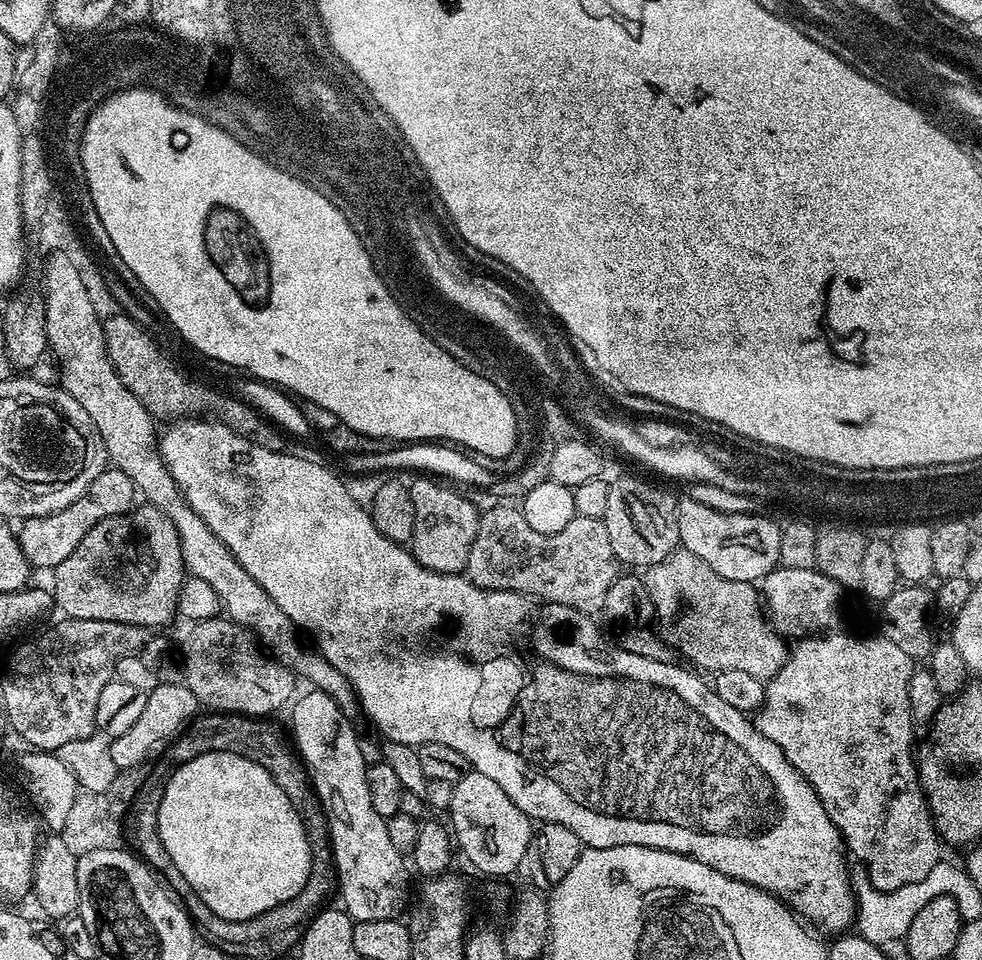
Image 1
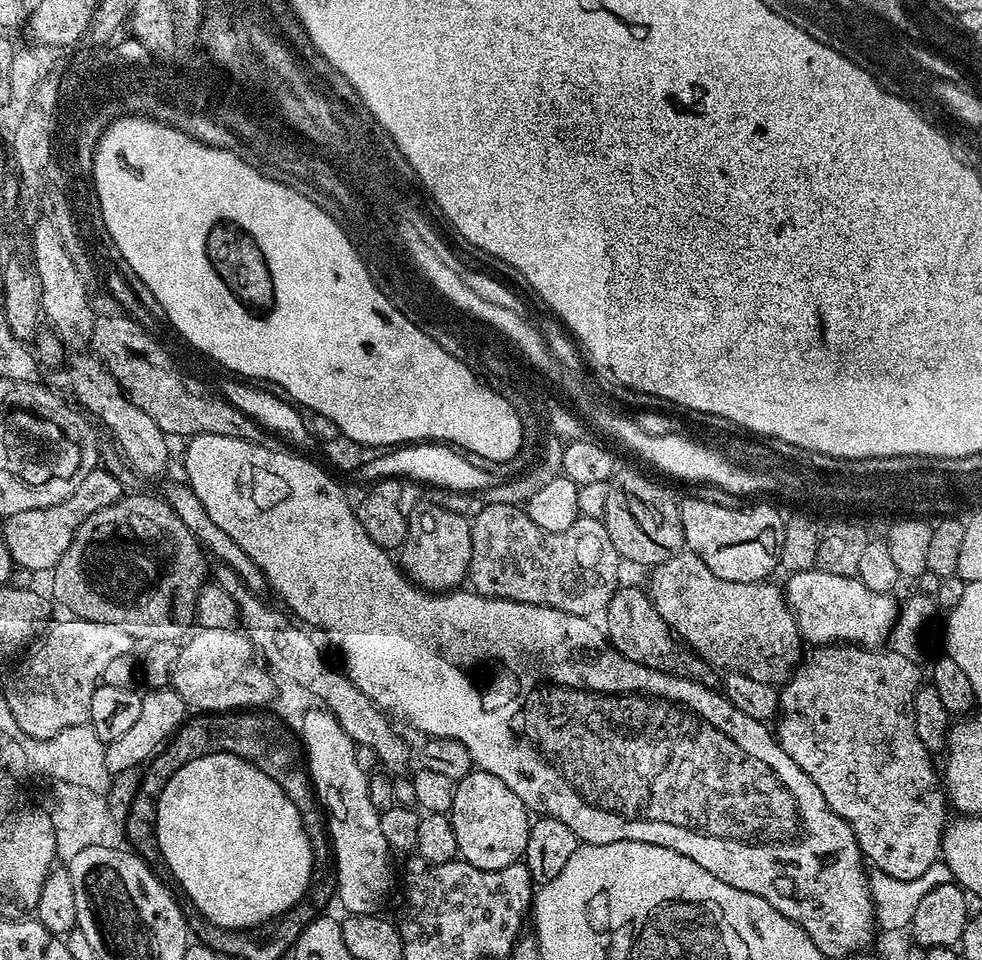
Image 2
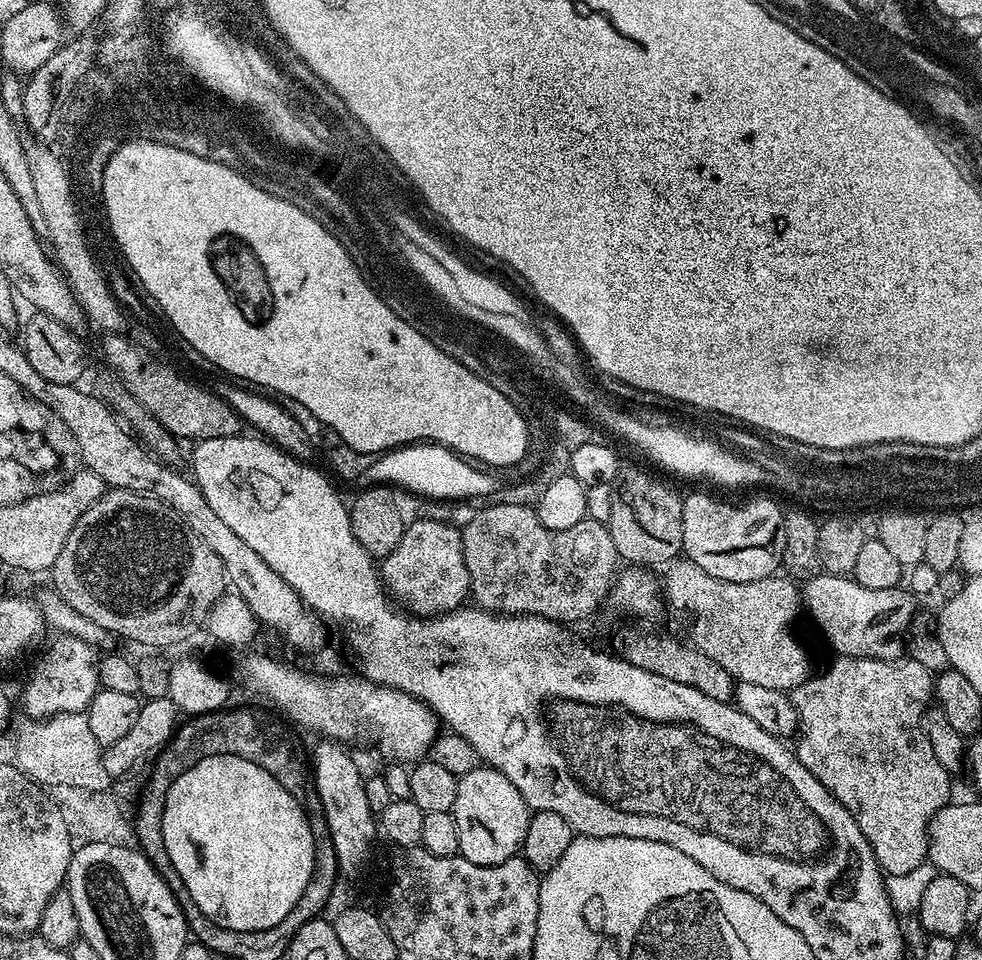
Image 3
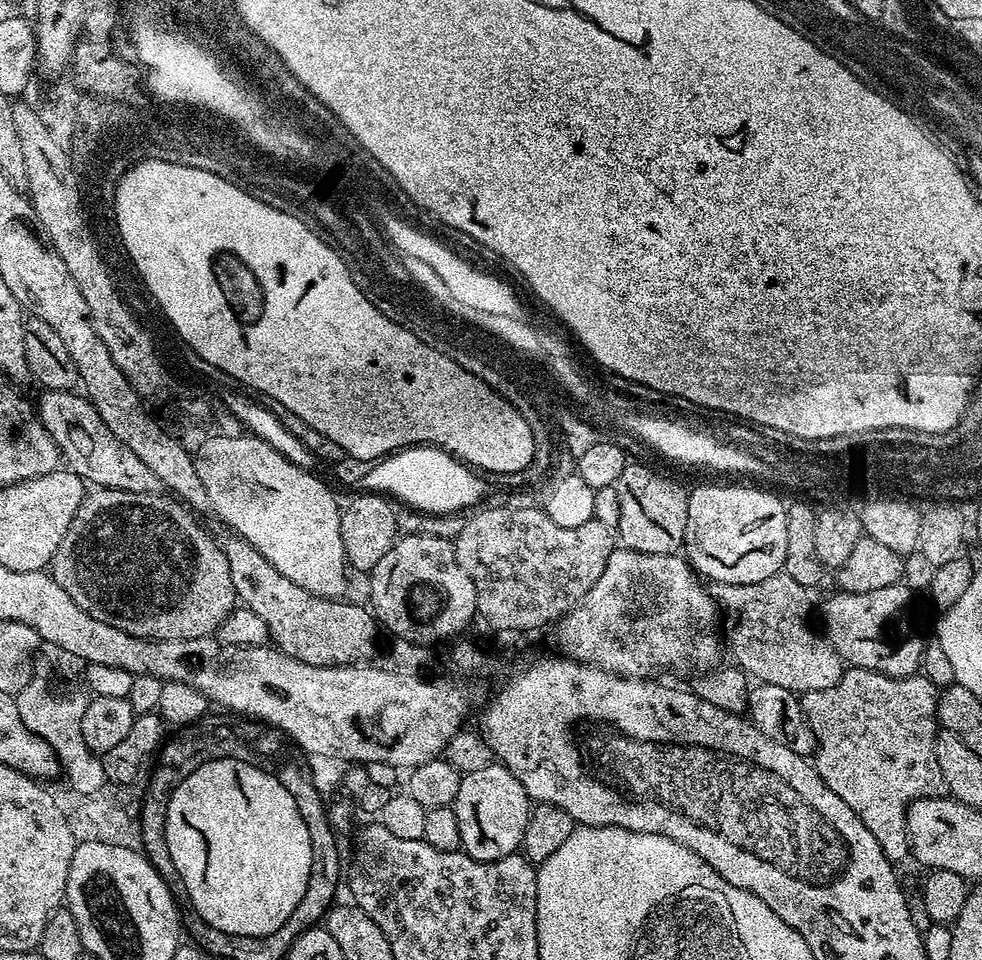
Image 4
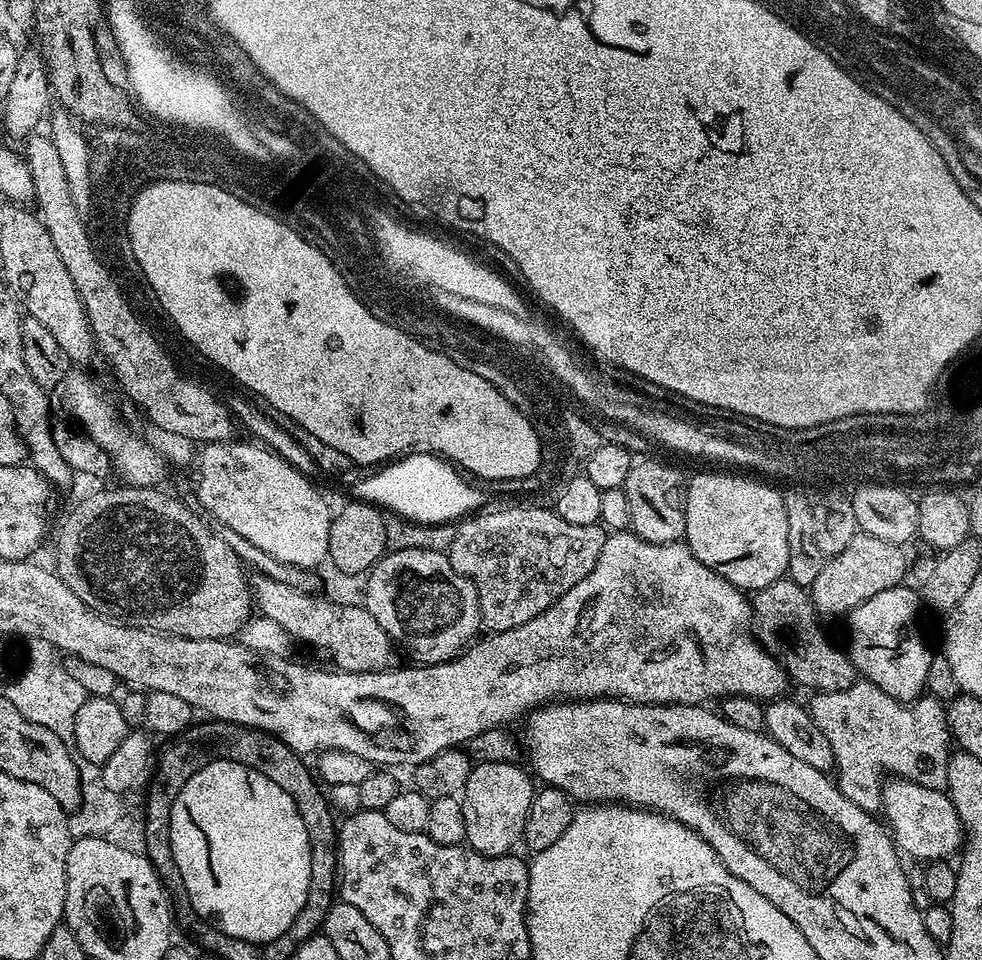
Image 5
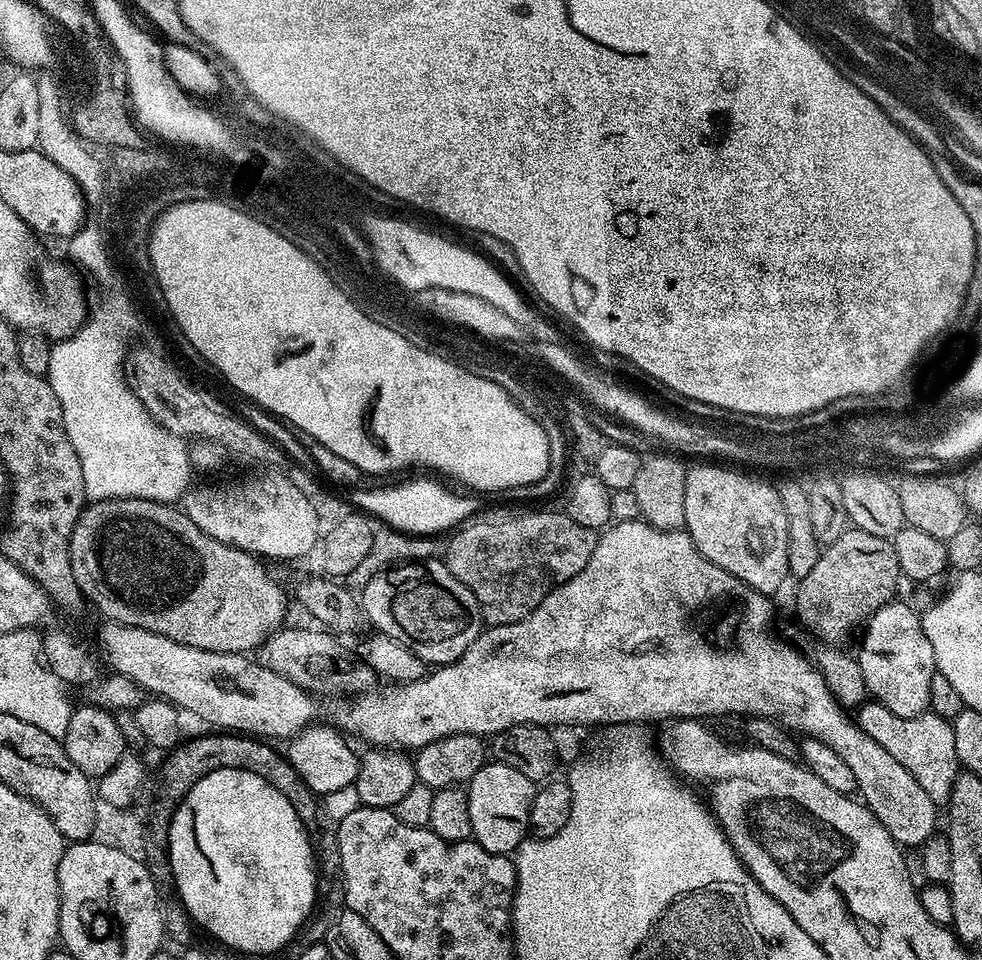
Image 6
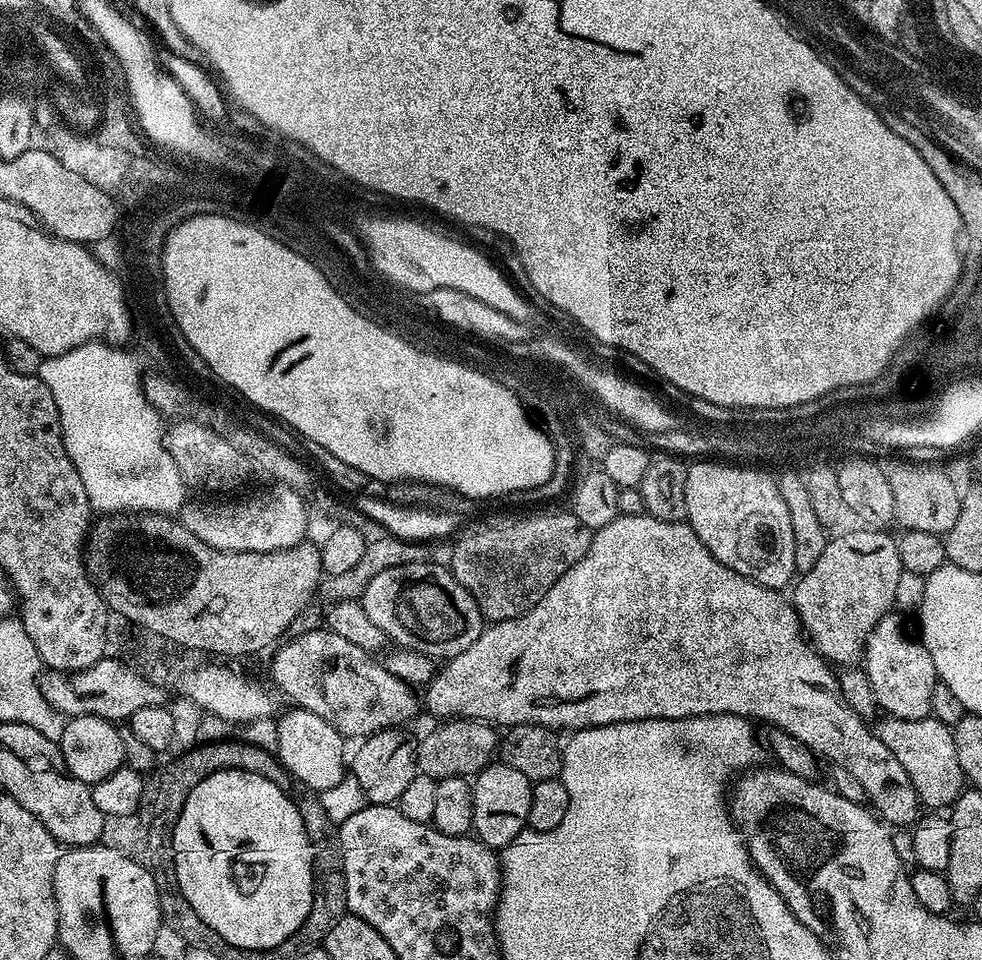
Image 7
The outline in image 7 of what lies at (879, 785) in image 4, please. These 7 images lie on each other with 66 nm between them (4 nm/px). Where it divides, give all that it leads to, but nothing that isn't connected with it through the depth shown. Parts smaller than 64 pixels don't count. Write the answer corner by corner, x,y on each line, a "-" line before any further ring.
934,718
927,720
884,719
878,730
880,740
898,758
902,770
908,775
908,782
916,791
917,801
924,804
945,804
951,806
965,791
964,771
958,762
958,750
953,729

